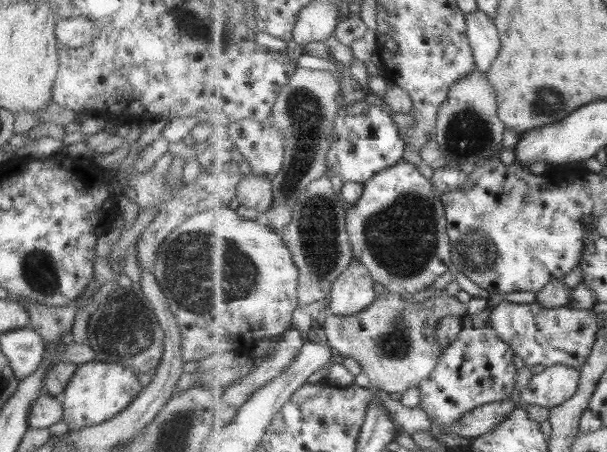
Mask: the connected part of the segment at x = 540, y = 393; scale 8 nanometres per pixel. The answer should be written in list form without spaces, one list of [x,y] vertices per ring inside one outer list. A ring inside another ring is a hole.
[[[566,364],[546,367],[530,378],[519,394],[520,400],[547,409],[555,408],[578,393],[580,380],[581,373],[577,367]]]

